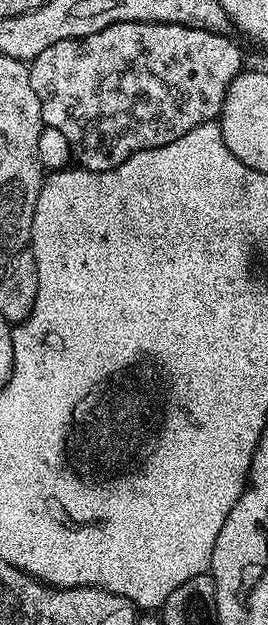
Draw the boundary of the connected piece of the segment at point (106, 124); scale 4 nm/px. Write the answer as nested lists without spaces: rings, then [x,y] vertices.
[[[119,22],[85,38],[58,40],[28,66],[30,88],[40,101],[45,126],[66,136],[75,161],[85,170],[109,170],[136,150],[158,148],[186,136],[190,128],[216,122],[230,84],[245,65],[240,50],[227,33],[215,34],[202,26],[165,22]]]

